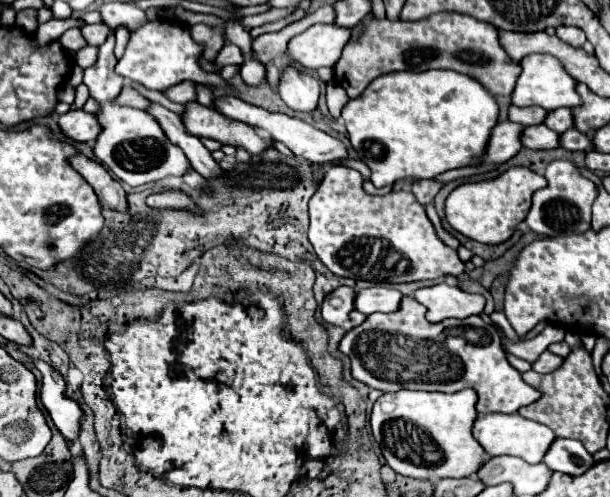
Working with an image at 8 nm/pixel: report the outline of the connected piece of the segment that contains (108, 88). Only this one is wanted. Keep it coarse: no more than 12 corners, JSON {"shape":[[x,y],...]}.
{"shape":[[114,36],[82,82],[100,104],[94,156],[130,186],[182,176],[154,116],[120,106]]}

